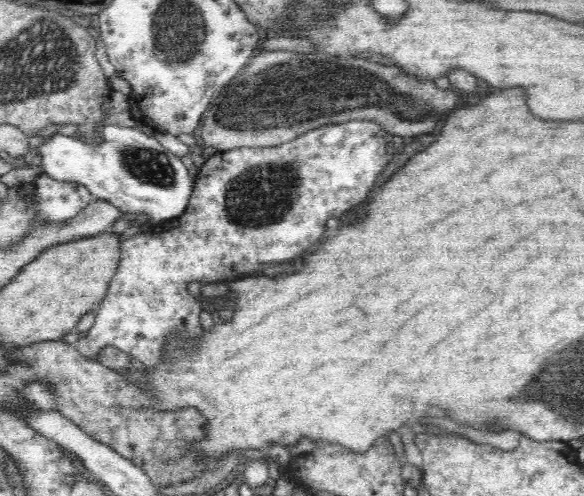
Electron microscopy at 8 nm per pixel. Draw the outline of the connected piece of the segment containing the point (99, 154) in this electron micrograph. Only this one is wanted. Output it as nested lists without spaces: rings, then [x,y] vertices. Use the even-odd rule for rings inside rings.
[[[134,123],[124,126],[105,124],[98,133],[99,138],[94,141],[75,138],[65,131],[57,131],[52,136],[37,141],[43,174],[59,182],[77,182],[83,185],[95,200],[110,202],[120,210],[120,214],[129,219],[139,214],[139,218],[147,218],[147,222],[151,224],[171,222],[171,219],[179,218],[187,210],[196,178],[183,164],[181,157],[167,150],[155,136],[145,134]]]

